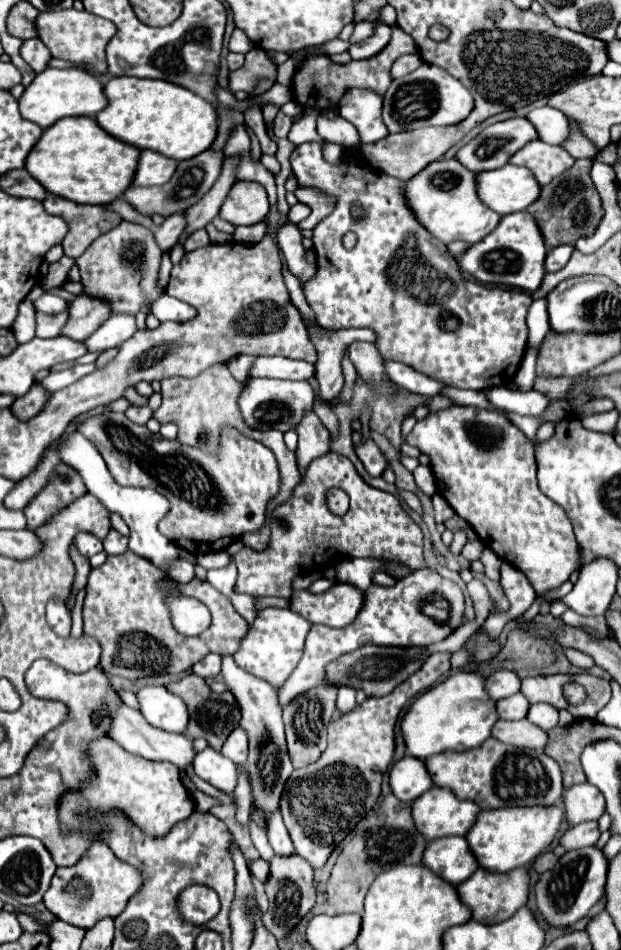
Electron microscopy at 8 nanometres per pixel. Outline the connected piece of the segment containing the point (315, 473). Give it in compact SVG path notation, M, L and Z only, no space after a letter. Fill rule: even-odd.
M330 452L322 458L312 460L312 464L306 468L304 478L300 480L298 488L294 488L294 496L274 508L272 518L270 518L270 544L262 552L256 552L256 550L250 550L248 546L244 546L238 554L234 554L234 562L238 568L236 588L242 590L244 594L252 594L252 596L276 596L276 598L290 600L294 576L320 572L328 564L334 564L336 560L344 560L344 558L376 558L376 560L386 560L386 562L398 562L398 564L406 564L406 568L410 568L410 572L416 572L416 570L428 566L424 562L422 530L402 510L398 498L388 492L368 486L358 476L356 468L352 466L352 462L346 456ZM330 488L342 488L350 496L350 510L342 518L334 516L326 506L326 490L330 490Z

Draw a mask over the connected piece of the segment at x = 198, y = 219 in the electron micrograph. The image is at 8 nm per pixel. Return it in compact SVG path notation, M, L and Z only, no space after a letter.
M226 158L226 160L224 160L224 166L222 166L222 174L220 174L220 178L216 180L216 184L208 190L208 194L206 194L198 204L194 204L192 208L188 208L188 212L186 212L188 228L186 228L186 232L182 234L180 242L184 242L190 232L194 232L194 230L198 230L198 228L204 228L208 222L212 222L214 216L218 216L220 206L222 206L224 198L228 196L228 190L230 190L232 184L236 182L236 164L238 164L238 160Z

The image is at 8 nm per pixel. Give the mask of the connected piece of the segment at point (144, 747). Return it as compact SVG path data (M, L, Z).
M122 704L118 708L118 714L116 714L112 730L110 730L110 738L116 740L124 750L128 750L132 754L138 754L138 756L142 756L146 760L166 760L166 762L176 764L182 770L186 770L188 766L192 766L192 760L196 756L194 740L190 740L190 736L186 736L186 734L174 734L174 732L166 732L166 730L154 728L152 724L148 724L144 720L144 716L138 710L128 708L126 704Z

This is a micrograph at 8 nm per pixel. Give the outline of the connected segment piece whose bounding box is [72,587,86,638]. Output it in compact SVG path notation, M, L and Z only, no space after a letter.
M86 587L81 589L76 598L76 606L72 610L72 636L78 638L82 634L82 607L86 595Z

